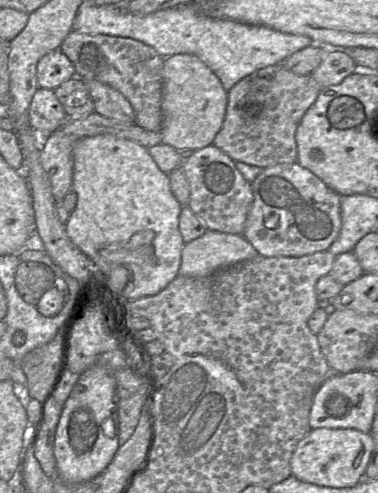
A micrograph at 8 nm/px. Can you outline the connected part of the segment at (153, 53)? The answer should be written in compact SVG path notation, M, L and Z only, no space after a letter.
M71 30L60 49L74 65L77 77L83 81L99 81L121 92L134 109L136 124L145 130L160 131L163 121L161 103L164 57L153 47L132 38L104 34L89 35Z

